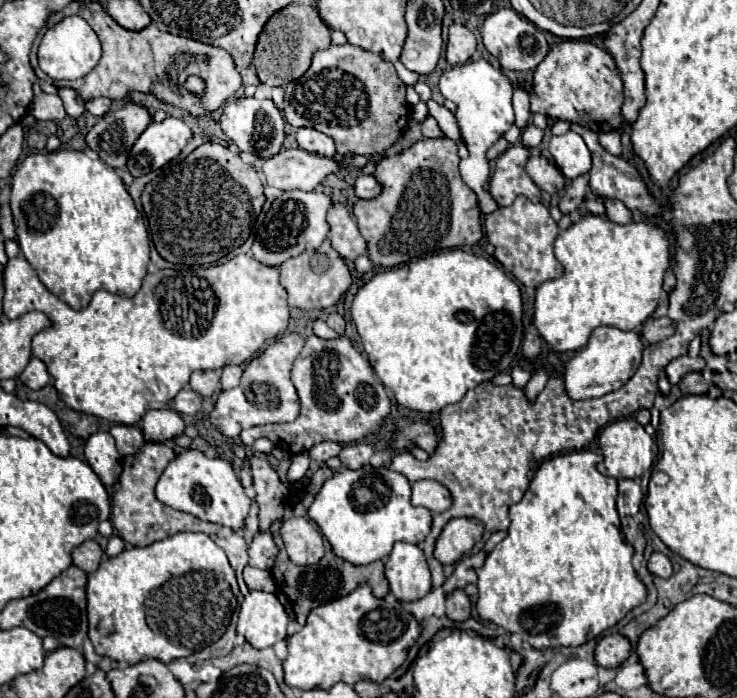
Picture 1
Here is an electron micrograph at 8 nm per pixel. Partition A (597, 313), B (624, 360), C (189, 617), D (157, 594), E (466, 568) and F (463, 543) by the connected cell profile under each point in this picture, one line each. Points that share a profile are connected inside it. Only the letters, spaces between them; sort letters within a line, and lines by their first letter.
A
B
C D
E
F

